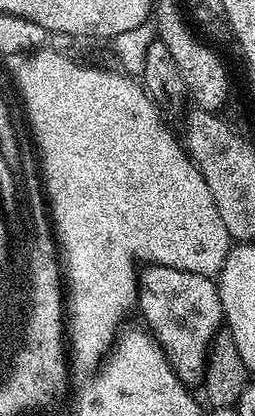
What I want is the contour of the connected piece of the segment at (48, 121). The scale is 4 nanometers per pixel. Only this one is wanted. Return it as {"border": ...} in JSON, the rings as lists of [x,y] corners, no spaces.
{"border":[[[39,50],[25,57],[20,71],[16,74],[16,86],[20,89],[20,98],[24,101],[24,110],[28,113],[28,122],[32,125],[32,134],[36,137],[36,146],[40,149],[38,165],[42,171],[42,185],[46,191],[47,205],[56,202],[56,206],[72,206],[72,210],[88,210],[88,214],[50,214],[50,222],[62,251],[62,266],[66,271],[66,338],[70,343],[70,362],[84,373],[91,375],[103,363],[107,353],[112,349],[118,331],[125,325],[124,317],[135,311],[138,306],[138,265],[169,266],[195,274],[219,275],[220,269],[227,260],[228,251],[234,246],[234,239],[226,232],[226,224],[222,224],[222,216],[218,216],[218,204],[214,204],[214,196],[210,196],[210,188],[206,188],[206,180],[202,172],[192,161],[188,151],[184,149],[181,139],[168,131],[161,111],[155,102],[148,97],[148,91],[135,77],[129,77],[119,69],[103,70],[100,66],[83,66],[75,62],[72,56],[58,51]]]}

